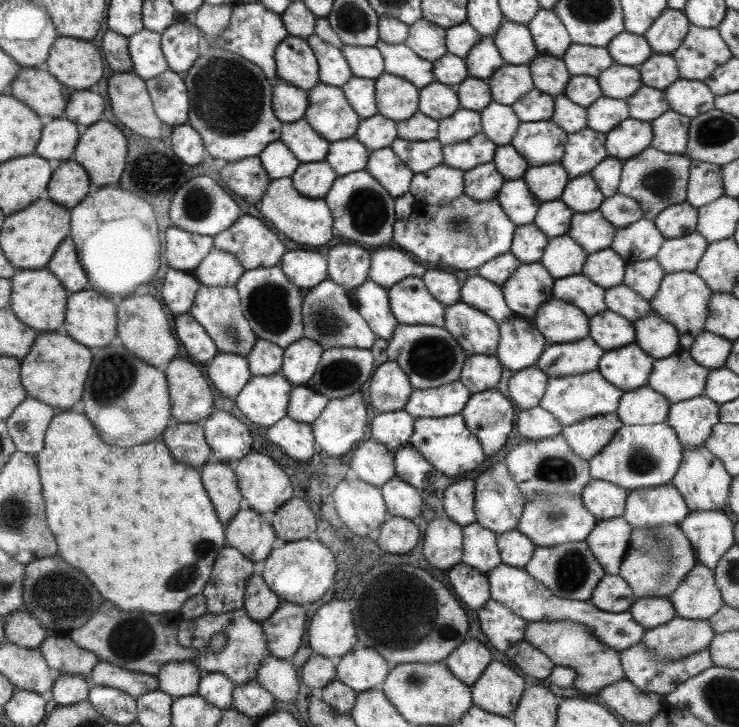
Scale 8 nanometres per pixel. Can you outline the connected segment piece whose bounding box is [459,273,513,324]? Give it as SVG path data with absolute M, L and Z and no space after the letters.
M471 273L459 290L459 301L479 309L497 324L507 320L513 312L505 305L501 287Z

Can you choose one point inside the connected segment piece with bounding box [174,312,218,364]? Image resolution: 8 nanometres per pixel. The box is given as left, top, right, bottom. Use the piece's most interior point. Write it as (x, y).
(188, 331)

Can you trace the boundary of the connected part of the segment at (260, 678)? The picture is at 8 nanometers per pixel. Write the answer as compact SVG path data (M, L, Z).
M267 655L259 661L255 681L279 702L295 702L297 676L289 660Z

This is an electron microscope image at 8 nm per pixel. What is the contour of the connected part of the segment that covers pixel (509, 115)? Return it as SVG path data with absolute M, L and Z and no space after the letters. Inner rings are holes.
M493 101L481 110L479 116L481 132L497 147L509 144L520 123L510 106Z

